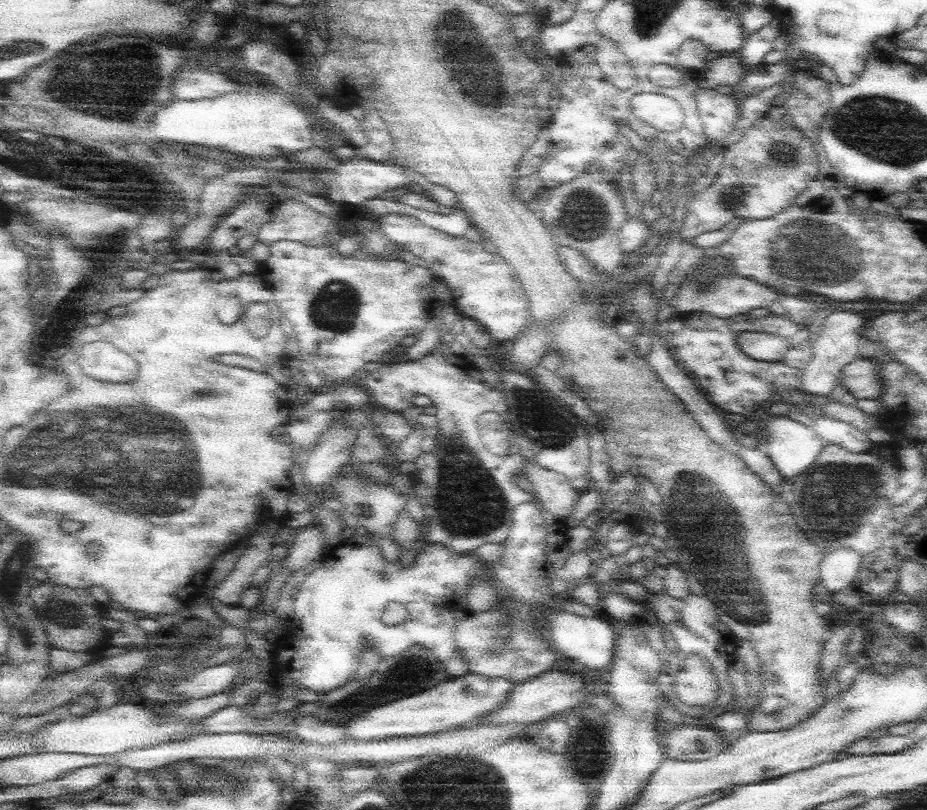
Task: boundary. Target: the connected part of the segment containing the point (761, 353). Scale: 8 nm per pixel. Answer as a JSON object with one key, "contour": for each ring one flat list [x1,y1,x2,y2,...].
{"contour":[[745,332,737,336,737,344,749,358,759,362,779,362,791,348,785,336,767,332]]}

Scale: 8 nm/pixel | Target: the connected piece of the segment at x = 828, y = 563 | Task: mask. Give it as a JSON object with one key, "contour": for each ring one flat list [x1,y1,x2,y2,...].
{"contour":[[845,548,835,550,833,554,827,554,821,560,821,586,823,592,829,594,839,594,843,588,847,588,859,574,859,562,851,552]]}

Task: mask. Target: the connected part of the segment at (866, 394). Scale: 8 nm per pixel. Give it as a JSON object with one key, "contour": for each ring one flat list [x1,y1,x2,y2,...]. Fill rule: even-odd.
{"contour":[[859,356,851,364,843,368,843,384,849,388,849,392,859,398,879,398,885,394,885,376,883,366,875,358,863,358]]}

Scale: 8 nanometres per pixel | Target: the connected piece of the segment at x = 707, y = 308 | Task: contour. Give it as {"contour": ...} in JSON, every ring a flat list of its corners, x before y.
{"contour":[[721,272,721,274,723,276,717,280,717,284,709,286,707,290,699,290,697,284,683,282,675,294,675,300,671,302,673,310,679,314,697,314,701,310,701,312,713,314,721,320,727,320,727,318,733,318,739,314,749,314,755,308,767,308,767,306,779,302,779,294,775,294,767,286,761,286,749,278,739,276,739,274,731,274,731,272]]}

